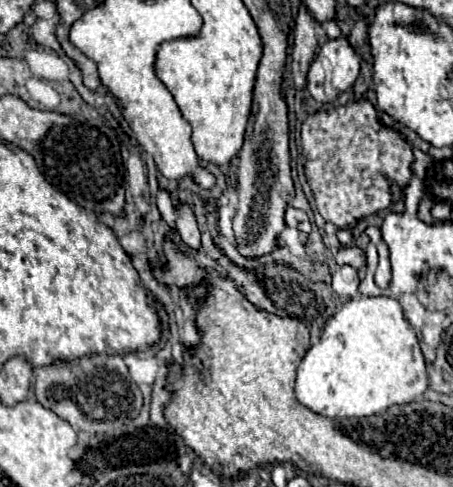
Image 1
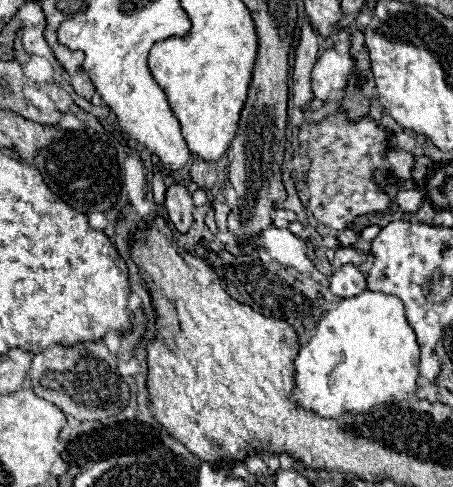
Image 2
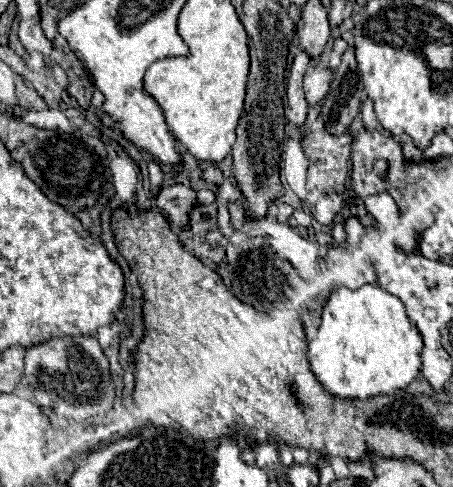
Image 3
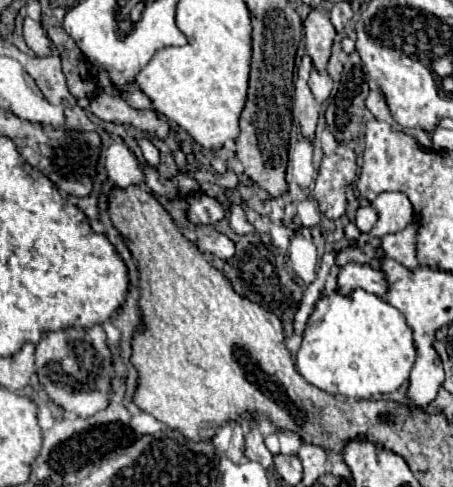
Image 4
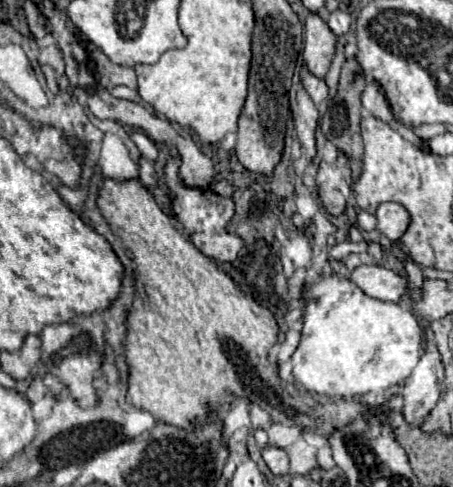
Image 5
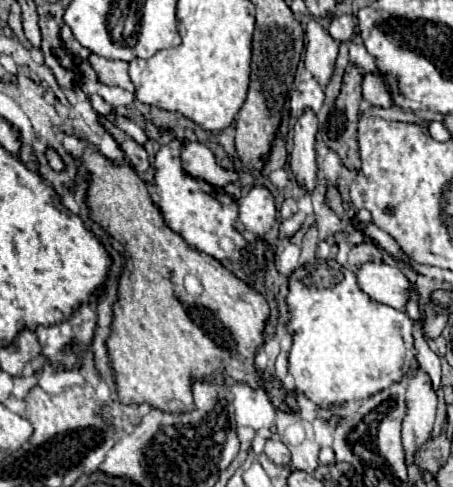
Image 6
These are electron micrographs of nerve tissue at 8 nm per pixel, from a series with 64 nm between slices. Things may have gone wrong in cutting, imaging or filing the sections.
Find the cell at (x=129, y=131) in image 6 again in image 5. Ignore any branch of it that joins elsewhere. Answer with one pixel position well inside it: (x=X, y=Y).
(x=149, y=152)

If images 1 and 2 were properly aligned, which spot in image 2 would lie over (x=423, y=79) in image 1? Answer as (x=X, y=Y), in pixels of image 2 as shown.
(x=427, y=83)

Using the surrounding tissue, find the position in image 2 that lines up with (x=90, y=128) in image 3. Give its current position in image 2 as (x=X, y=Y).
(x=96, y=126)

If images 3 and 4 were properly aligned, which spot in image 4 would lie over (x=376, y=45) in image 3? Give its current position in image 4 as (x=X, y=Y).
(x=379, y=46)

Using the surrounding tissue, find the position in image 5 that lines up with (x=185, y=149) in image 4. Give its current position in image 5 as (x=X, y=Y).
(x=188, y=153)

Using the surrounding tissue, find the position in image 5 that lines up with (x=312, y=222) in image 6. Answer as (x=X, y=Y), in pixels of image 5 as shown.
(x=313, y=222)

